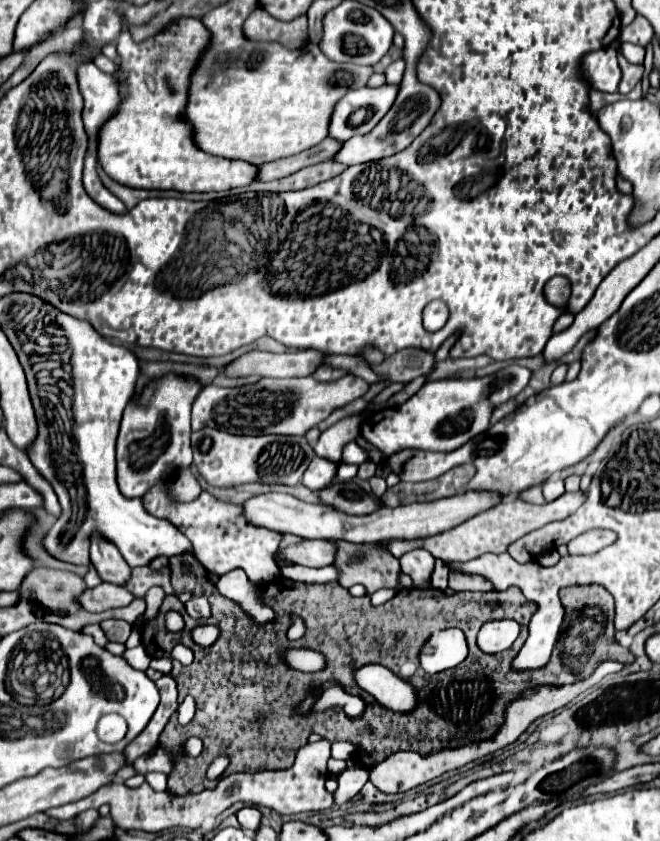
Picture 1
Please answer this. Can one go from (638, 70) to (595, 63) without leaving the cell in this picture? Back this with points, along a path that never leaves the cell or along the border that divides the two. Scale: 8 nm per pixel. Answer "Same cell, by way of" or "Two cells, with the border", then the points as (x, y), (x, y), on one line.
Two cells, with the border (618, 91), (619, 83), (622, 79), (621, 66), (619, 65), (618, 60), (619, 53)

